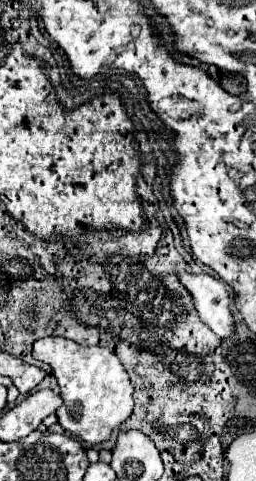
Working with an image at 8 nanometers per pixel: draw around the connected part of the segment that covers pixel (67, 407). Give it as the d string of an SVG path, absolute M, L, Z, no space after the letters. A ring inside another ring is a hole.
M42 337L34 341L32 357L48 363L60 385L62 405L58 407L58 423L72 435L90 445L110 439L114 427L132 413L132 383L118 357L106 347L78 345L66 337Z

